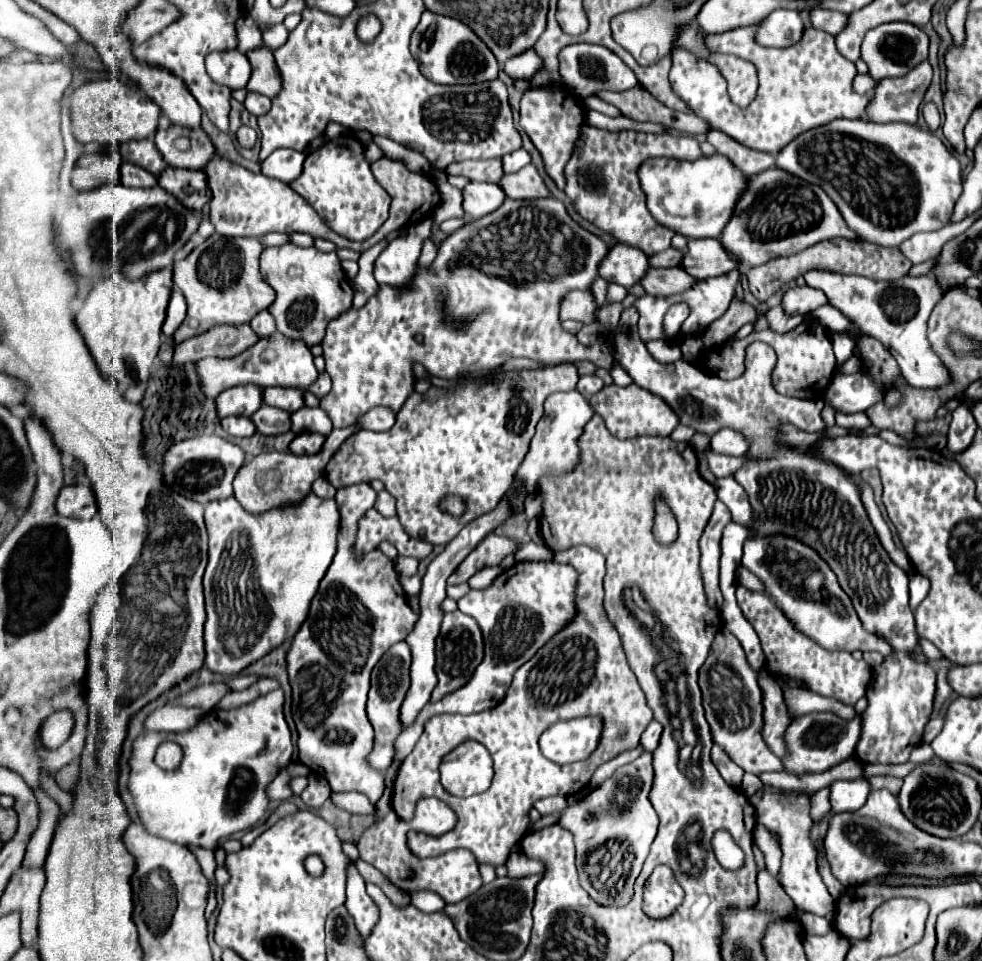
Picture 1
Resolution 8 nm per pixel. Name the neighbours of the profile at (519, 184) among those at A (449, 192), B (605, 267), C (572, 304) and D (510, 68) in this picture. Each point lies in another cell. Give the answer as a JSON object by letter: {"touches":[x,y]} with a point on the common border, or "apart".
{"A":"apart","B":"apart","C":"apart","D":"apart"}

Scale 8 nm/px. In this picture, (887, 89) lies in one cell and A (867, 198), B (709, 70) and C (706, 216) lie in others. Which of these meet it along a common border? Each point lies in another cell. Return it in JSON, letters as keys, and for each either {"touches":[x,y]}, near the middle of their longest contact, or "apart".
{"A":{"touches":[892,121]},"B":{"touches":[868,103]},"C":"apart"}

